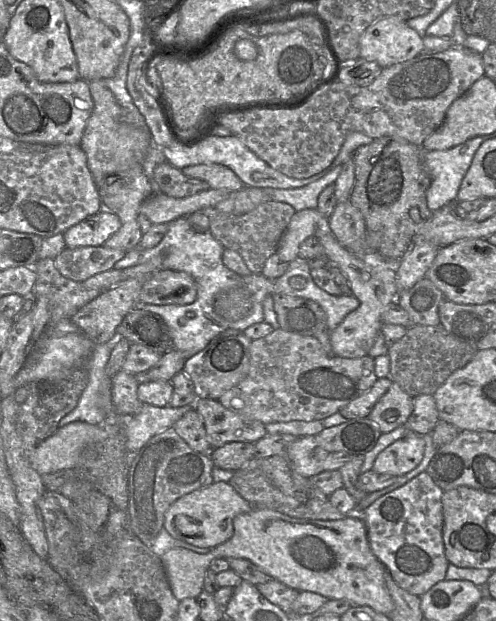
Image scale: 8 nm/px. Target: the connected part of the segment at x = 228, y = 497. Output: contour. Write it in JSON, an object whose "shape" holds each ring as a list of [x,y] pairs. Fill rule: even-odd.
{"shape":[[[228,482],[211,483],[177,499],[164,514],[163,529],[174,539],[193,546],[212,549],[229,540],[233,535],[233,519],[252,510]]]}

